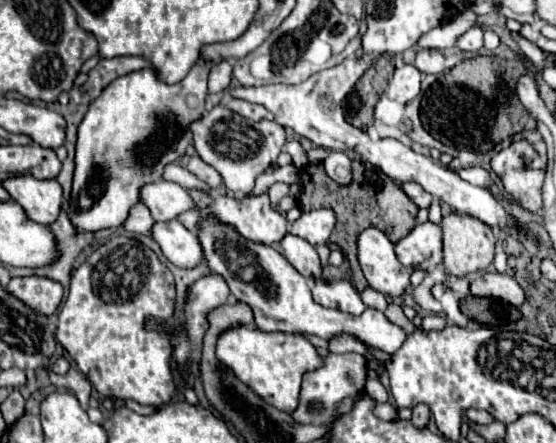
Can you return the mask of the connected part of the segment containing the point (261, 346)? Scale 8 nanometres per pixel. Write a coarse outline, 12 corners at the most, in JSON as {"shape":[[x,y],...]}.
{"shape":[[226,330],[216,356],[288,414],[324,362],[306,336]]}

